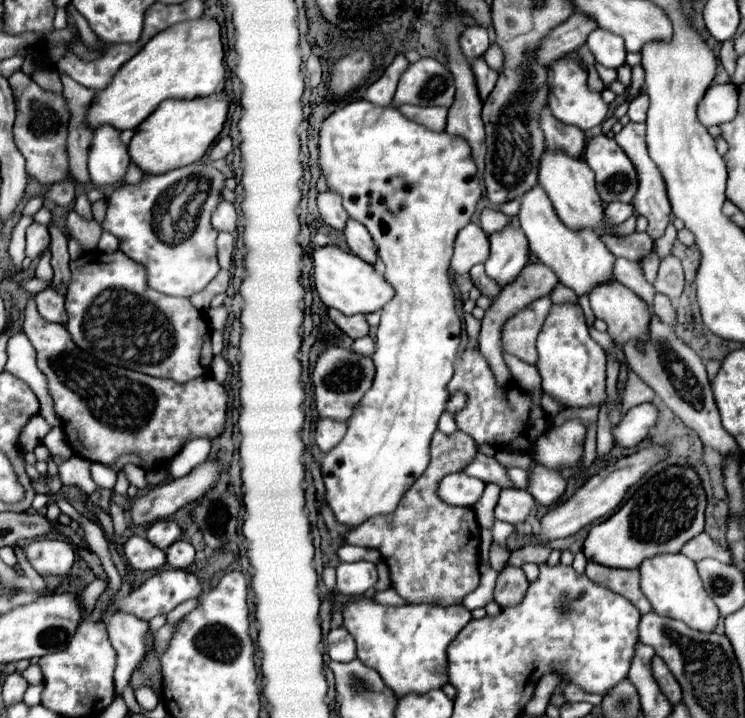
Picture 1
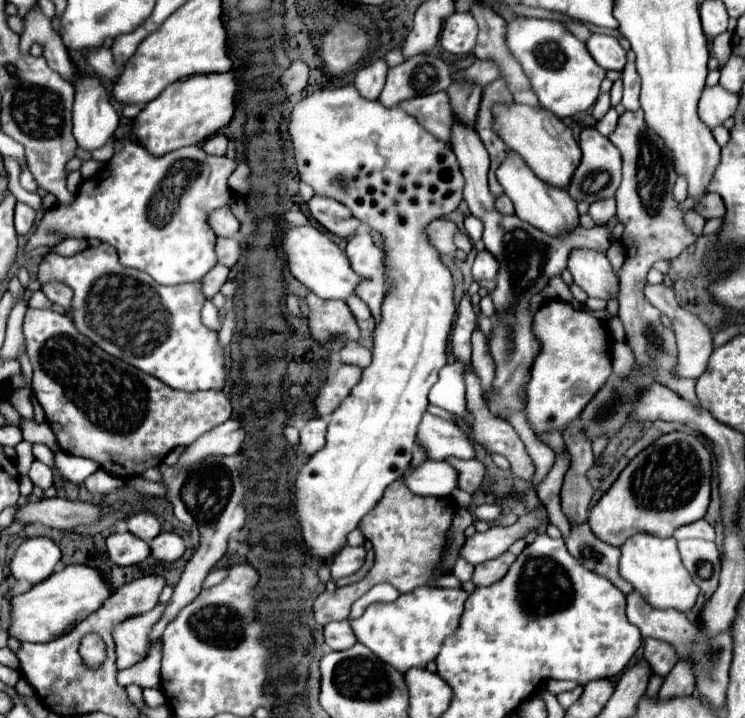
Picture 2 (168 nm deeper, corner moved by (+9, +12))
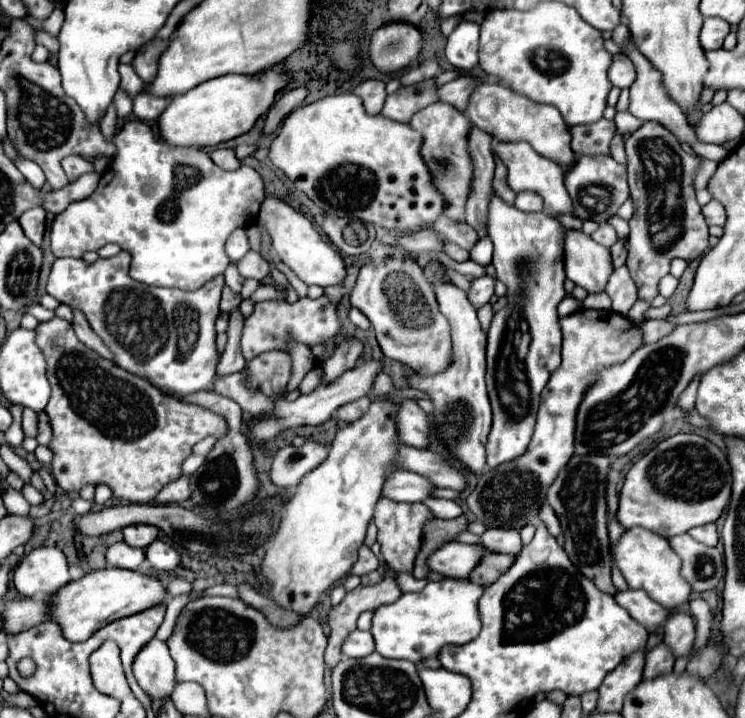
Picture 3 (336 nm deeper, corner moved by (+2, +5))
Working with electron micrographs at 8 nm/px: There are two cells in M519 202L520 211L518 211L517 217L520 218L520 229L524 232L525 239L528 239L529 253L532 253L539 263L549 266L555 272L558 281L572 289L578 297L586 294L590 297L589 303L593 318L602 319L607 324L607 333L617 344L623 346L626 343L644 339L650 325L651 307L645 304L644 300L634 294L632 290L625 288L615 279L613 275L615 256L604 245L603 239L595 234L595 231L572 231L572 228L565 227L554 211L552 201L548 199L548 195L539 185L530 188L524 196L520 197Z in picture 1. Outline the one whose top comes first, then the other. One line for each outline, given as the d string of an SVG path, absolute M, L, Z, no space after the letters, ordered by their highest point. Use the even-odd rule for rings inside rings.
M541 186L530 188L520 197L519 202L520 211L517 217L520 218L520 229L524 232L525 239L528 239L529 253L532 253L539 263L549 266L559 282L572 289L579 297L589 294L592 288L615 279L615 256L604 245L603 239L595 234L595 231L572 231L572 228L565 227Z
M616 279L592 288L587 296L590 297L589 303L593 318L602 319L607 324L607 333L617 344L623 346L632 341L638 342L639 339L647 336L652 313L651 307Z

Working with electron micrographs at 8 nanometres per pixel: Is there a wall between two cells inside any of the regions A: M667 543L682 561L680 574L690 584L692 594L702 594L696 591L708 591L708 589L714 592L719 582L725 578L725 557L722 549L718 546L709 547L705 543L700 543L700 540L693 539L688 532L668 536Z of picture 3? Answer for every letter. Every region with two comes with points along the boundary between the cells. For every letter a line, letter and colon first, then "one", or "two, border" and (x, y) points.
A: one

